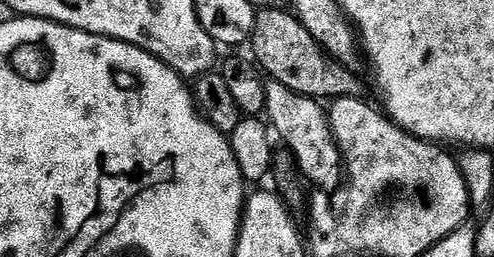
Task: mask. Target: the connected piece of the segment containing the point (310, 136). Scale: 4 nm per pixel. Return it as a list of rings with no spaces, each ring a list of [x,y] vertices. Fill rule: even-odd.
[[[270,79],[266,83],[265,112],[272,131],[276,135],[278,132],[285,139],[285,144],[290,148],[288,151],[300,175],[304,179],[306,176],[314,184],[314,189],[322,193],[333,194],[343,184],[343,157],[340,148],[337,147],[336,138],[333,137],[329,113],[320,106],[322,105],[316,99],[296,93],[295,90],[288,89],[275,79]]]

